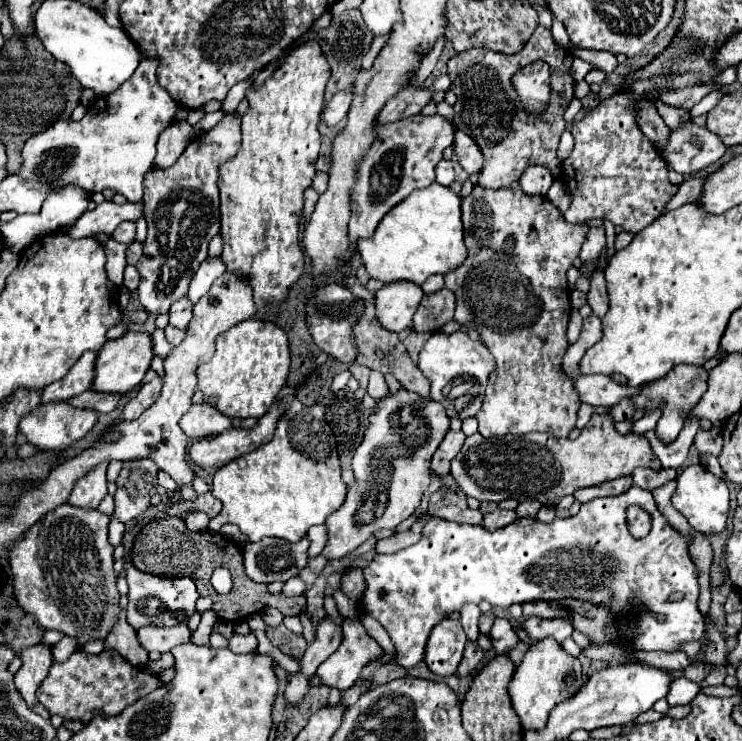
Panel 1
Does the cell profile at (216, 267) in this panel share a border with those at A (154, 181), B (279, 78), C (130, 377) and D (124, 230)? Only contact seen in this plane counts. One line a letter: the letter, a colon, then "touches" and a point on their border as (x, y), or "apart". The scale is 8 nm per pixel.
A: touches (195, 273)
B: touches (224, 262)
C: apart
D: apart

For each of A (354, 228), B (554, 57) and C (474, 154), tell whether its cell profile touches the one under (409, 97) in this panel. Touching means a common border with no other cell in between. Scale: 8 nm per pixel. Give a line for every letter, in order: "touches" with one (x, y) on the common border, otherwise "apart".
A: touches (399, 119)
B: touches (450, 79)
C: apart

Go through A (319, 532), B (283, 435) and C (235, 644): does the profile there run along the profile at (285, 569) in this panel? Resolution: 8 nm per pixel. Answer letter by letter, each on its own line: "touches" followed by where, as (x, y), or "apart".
A: touches (309, 546)
B: touches (276, 537)
C: apart

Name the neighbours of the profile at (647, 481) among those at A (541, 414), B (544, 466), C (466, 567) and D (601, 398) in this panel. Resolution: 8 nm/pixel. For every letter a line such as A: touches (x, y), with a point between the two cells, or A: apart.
A: apart
B: touches (646, 467)
C: touches (642, 487)
D: apart

